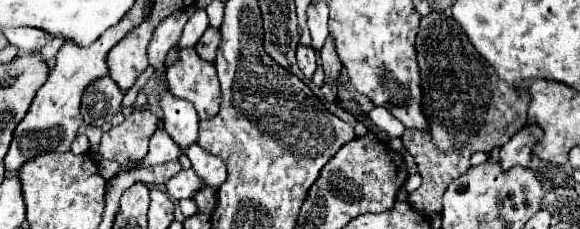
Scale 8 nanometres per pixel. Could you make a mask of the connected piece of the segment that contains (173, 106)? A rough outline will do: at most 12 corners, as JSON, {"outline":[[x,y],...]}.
{"outline":[[159,79],[165,131],[181,149],[195,143],[193,103],[171,95]]}

